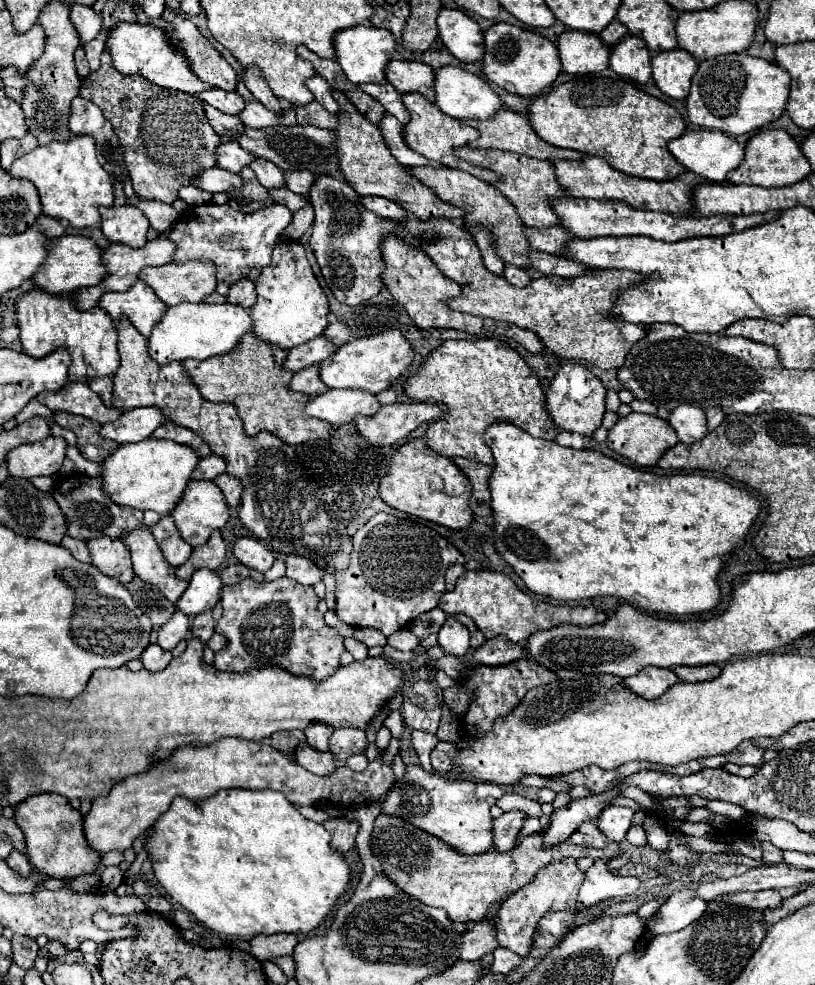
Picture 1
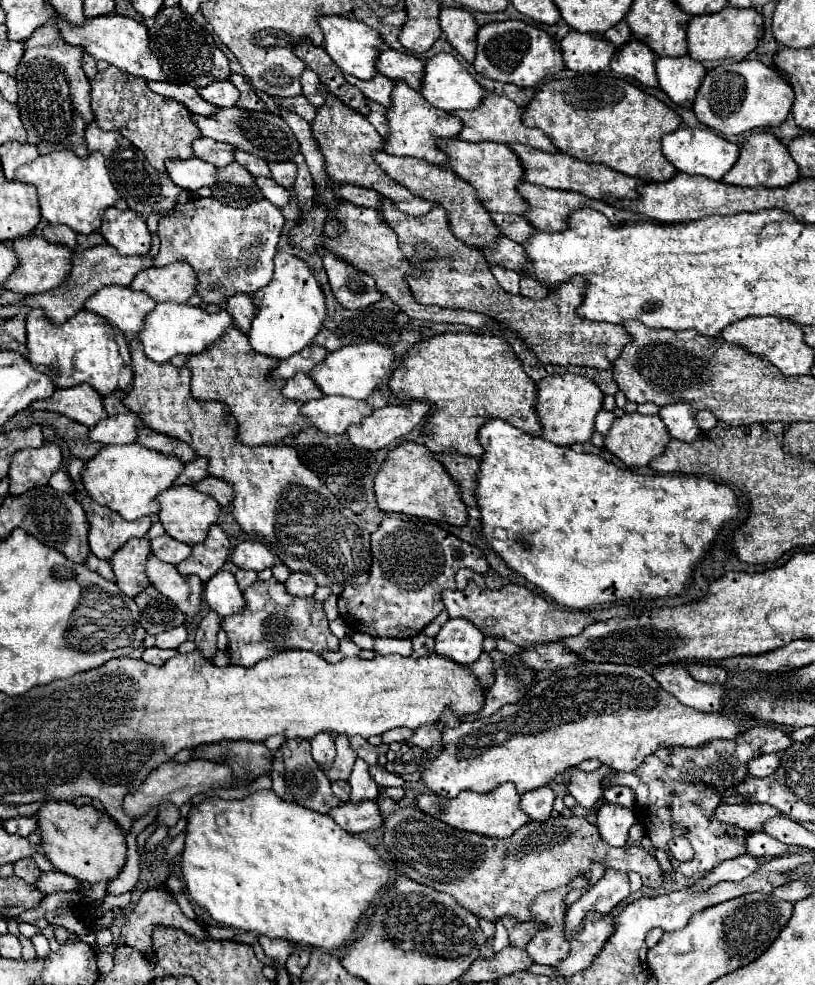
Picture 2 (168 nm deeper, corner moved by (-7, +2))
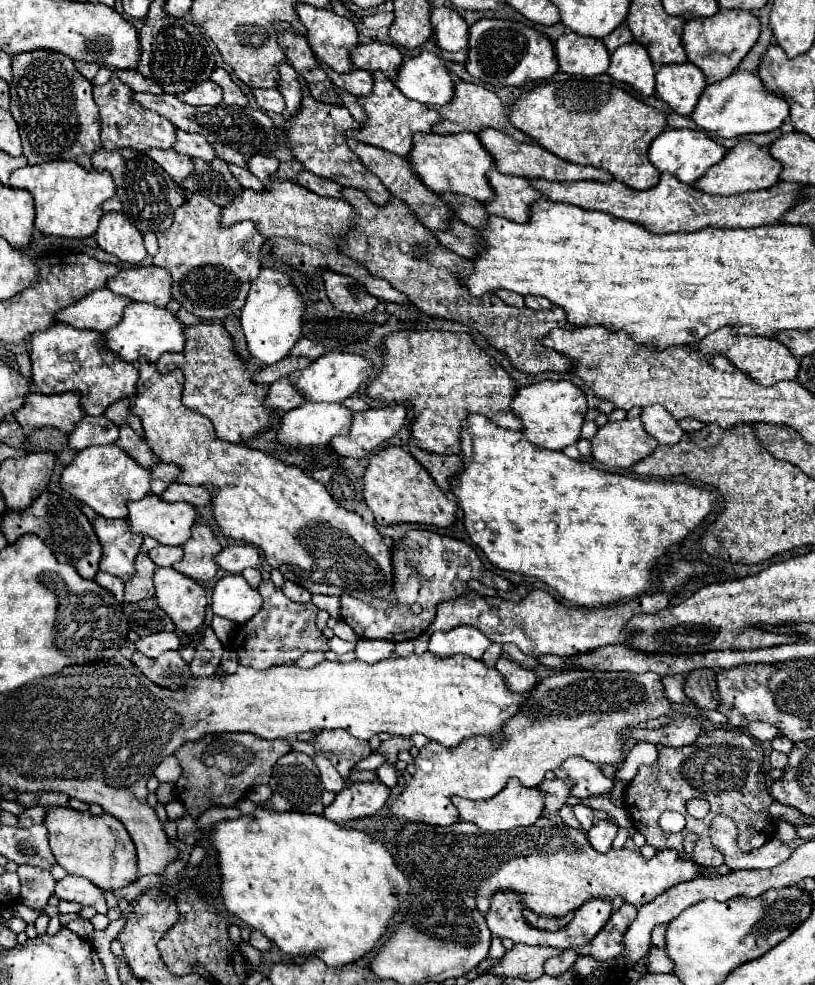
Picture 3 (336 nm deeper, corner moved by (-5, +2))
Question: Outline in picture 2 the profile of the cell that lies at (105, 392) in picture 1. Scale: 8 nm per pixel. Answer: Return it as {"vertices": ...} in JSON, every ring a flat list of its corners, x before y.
{"vertices":[[115,390,115,392,111,392,109,396,103,398,105,410,107,410,109,416,113,416,113,414,123,414,123,412,127,410,127,408,121,404,121,398,123,398,123,396,125,396,123,390]]}

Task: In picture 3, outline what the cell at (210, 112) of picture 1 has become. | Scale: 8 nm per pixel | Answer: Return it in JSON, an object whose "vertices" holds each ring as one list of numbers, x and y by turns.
{"vertices":[[113,70,113,74,135,92,149,92,149,94,163,92,155,82,149,82,149,78,141,78,141,74,137,70]]}

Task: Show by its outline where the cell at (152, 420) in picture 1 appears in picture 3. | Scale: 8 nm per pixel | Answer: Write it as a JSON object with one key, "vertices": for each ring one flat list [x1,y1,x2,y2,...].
{"vertices":[[83,416,75,430,69,434,69,446,73,450,83,450,97,444,113,444,119,438,119,428,105,416]]}

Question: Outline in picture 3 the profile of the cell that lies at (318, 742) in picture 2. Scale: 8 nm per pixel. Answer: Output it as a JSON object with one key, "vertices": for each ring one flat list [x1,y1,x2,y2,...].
{"vertices":[[315,756,315,764,317,764,319,772,321,772,321,782,323,782,325,790,337,794,337,792,341,792,345,788,345,780,341,778,341,774,333,768,333,764,327,758]]}

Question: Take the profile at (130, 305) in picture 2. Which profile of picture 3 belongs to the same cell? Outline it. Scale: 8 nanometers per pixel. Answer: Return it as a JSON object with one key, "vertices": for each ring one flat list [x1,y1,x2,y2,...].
{"vertices":[[99,288,81,298,79,302,67,306,65,310,57,312,55,322,71,324,81,330,105,332,109,330,109,326,117,324,129,302,129,298,121,298,107,288]]}

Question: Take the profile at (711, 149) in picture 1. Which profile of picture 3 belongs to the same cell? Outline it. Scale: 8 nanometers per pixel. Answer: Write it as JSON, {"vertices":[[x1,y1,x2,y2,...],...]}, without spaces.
{"vertices":[[675,128,663,130,651,142,649,154,647,154,649,162,659,172,669,172,669,174,673,174,677,180,681,180,685,184,697,182,711,166,721,162,723,156,725,156,725,148,721,144,717,144,715,140,707,138,705,132,699,132,699,130,675,130]]}

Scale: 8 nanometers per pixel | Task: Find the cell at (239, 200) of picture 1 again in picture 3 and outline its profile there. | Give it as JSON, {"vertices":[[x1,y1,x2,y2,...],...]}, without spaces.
{"vertices":[[199,158,193,160,195,170,185,182,181,182,181,188,201,194,215,202,217,206,223,206,229,198,235,198,235,194,241,194,239,182,233,178,233,174,227,168,227,162,221,158,215,158,211,162,203,162]]}

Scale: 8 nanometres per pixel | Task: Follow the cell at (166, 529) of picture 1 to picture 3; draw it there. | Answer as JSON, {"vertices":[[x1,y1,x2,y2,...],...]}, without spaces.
{"vertices":[[157,546,149,552,149,558,157,566,173,566,175,562,179,562,183,558,183,548,179,548,179,546]]}

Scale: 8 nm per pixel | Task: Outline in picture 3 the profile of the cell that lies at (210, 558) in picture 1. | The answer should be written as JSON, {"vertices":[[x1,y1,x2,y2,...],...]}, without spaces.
{"vertices":[[195,524,191,528,191,538,183,544,183,550,185,550,183,560,179,560,173,566,177,572,197,582,207,582,217,574,219,566,215,564,213,558,221,552,221,544,207,526]]}

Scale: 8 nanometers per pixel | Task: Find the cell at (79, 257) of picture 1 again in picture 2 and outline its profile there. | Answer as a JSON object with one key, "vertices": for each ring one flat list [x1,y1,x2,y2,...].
{"vertices":[[37,234,17,238,13,240,13,246,15,246,15,252,19,252,19,270,11,274,11,278,3,284,3,288,19,294,39,294,39,292,55,290,61,282,65,282,65,278,69,278,71,256,73,256,73,250,69,246,47,242,43,236,37,236]]}

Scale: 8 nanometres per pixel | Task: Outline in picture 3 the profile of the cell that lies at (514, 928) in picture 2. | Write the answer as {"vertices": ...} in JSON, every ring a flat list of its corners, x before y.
{"vertices":[[525,910,525,918,529,924,533,924,535,928,541,928,541,930,561,930,563,926,567,926,573,918,573,914,565,916,565,918,545,918,545,916,537,916,535,912,531,910]]}

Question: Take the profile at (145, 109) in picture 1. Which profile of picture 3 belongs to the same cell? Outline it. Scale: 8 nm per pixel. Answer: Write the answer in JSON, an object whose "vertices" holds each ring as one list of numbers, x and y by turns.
{"vertices":[[111,76,111,80,103,86,93,88,93,98,99,106,99,116,101,116,101,142,105,150,121,150,121,148,131,148,137,152,145,152,149,148,173,148,175,142,175,126,161,118,159,114,151,114,143,106,137,106,129,98,129,88,117,78]]}

